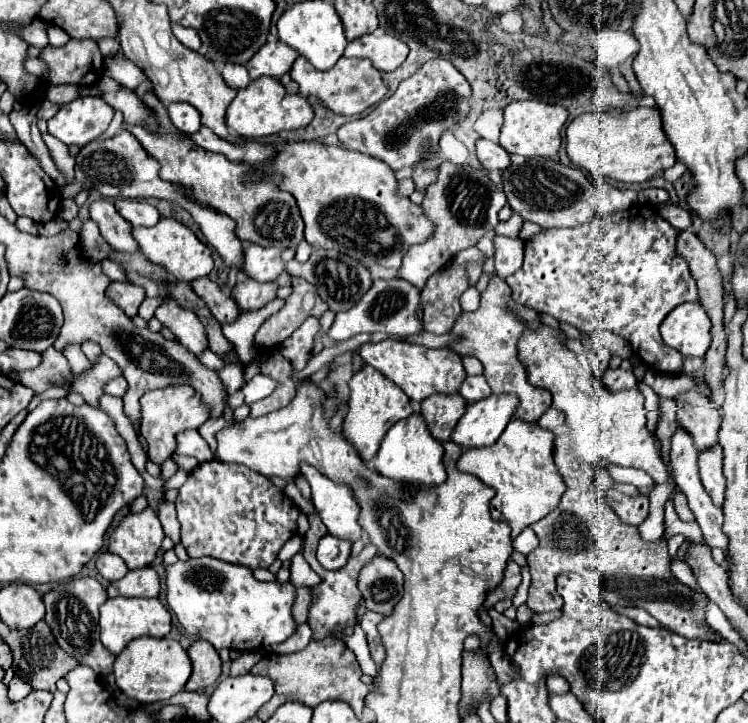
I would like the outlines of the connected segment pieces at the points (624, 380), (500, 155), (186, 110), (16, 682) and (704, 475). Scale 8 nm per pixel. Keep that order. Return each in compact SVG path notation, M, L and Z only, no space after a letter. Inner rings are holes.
M608 368L606 374L604 374L604 378L602 378L602 384L604 384L608 390L612 390L612 392L620 392L620 390L634 388L638 382L636 382L634 374L628 372L628 370L622 370L622 368L610 370L610 368Z
M478 140L476 142L476 154L478 154L478 160L480 164L486 168L486 170L492 170L492 168L498 168L498 170L504 170L510 166L510 156L508 152L496 144L496 142L490 142L490 140Z
M170 104L168 118L170 118L172 126L176 126L176 130L180 130L184 134L192 134L192 132L200 130L200 126L202 126L200 112L190 104Z
M14 676L8 688L8 697L11 702L18 702L29 695L33 688L22 676Z
M714 446L712 450L700 452L700 480L704 490L708 490L708 496L712 502L722 508L724 504L724 476L722 476L722 448Z

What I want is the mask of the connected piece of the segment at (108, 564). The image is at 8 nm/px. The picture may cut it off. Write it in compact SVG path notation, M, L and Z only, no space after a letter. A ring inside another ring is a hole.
M104 552L104 554L98 556L98 560L96 560L96 570L100 572L102 578L106 578L106 580L110 580L110 582L124 578L124 574L128 572L126 564L124 564L118 556L114 556L114 554L110 554L110 552Z

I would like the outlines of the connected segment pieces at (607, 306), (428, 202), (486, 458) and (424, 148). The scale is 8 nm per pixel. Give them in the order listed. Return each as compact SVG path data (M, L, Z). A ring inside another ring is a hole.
M636 203L630 206L628 210L618 212L614 214L606 214L606 216L596 216L590 224L584 224L584 226L576 226L576 228L550 228L550 230L542 230L538 234L534 234L532 238L528 238L524 242L524 264L520 270L516 270L512 276L506 278L508 286L512 288L512 298L516 302L522 302L524 306L530 306L538 312L544 312L544 314L550 314L552 318L560 320L560 322L566 322L566 324L572 324L574 328L578 328L582 334L594 334L598 330L610 330L618 336L622 336L624 340L630 342L634 354L652 370L658 370L658 372L664 372L664 374L680 374L682 372L682 354L678 350L672 350L670 346L666 346L662 342L662 336L658 332L662 320L668 316L668 312L672 308L676 308L678 304L682 302L698 302L698 288L696 288L696 282L694 278L690 276L690 270L688 270L688 262L676 252L676 238L678 238L678 230L666 222L654 208L646 204Z
M442 162L438 172L438 182L428 188L428 194L424 196L422 210L428 220L434 224L434 234L408 250L404 256L402 266L398 268L396 278L412 282L418 290L424 288L426 280L436 274L440 268L444 268L456 252L476 246L476 242L494 230L498 224L498 210L506 204L504 192L480 170L472 166L456 166L452 162Z
M518 418L508 422L496 444L482 450L464 450L458 460L458 470L478 476L496 490L496 498L490 502L492 518L506 520L512 528L512 538L552 512L566 492L564 478L554 464L554 434L540 428L536 422Z
M428 60L414 76L404 80L398 90L382 100L368 116L338 128L338 140L348 150L358 150L386 162L392 170L414 166L440 140L440 134L466 118L470 110L470 84L452 62Z

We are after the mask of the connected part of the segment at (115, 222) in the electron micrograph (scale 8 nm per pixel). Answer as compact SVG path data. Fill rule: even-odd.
M100 198L100 200L92 202L90 204L90 218L98 224L102 236L106 238L106 242L114 250L122 250L122 252L136 252L138 250L138 244L130 234L132 226L128 226L128 222L124 218L120 218L120 214L116 214L112 200Z

